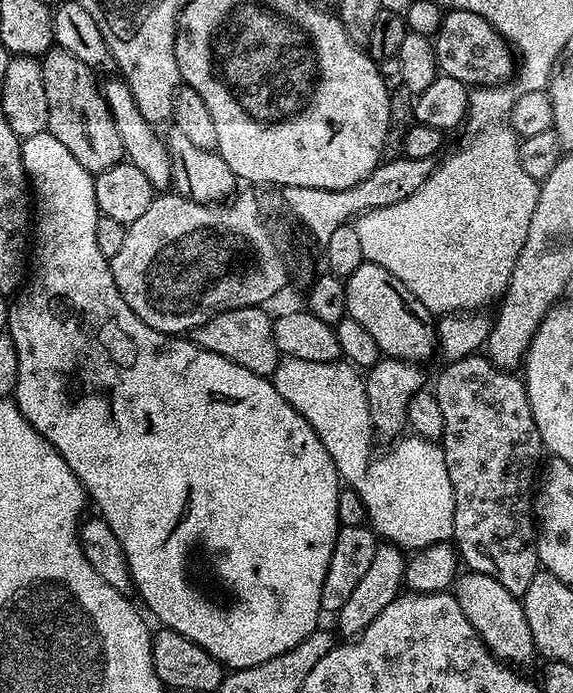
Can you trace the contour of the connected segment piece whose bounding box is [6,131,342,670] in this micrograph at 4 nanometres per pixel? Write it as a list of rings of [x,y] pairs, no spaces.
[[[48,131],[23,137],[20,149],[24,173],[28,176],[30,192],[34,197],[35,216],[30,271],[20,291],[9,303],[6,325],[16,351],[16,405],[32,428],[38,430],[38,434],[46,438],[54,450],[58,450],[58,454],[62,454],[66,466],[70,466],[82,482],[87,499],[96,503],[95,511],[110,526],[110,530],[118,534],[118,542],[122,542],[132,575],[134,592],[140,595],[139,603],[156,615],[157,625],[190,638],[190,642],[202,646],[202,650],[209,652],[228,670],[258,666],[262,662],[270,662],[270,658],[278,658],[278,654],[286,654],[286,650],[298,646],[298,642],[317,631],[316,619],[322,616],[322,582],[330,566],[336,535],[342,527],[342,481],[334,458],[326,454],[326,446],[322,446],[310,422],[306,422],[306,418],[302,418],[302,414],[298,414],[298,410],[294,410],[294,406],[290,406],[290,402],[274,390],[269,377],[254,374],[246,370],[246,366],[238,366],[238,362],[222,358],[222,354],[202,350],[191,339],[146,326],[146,322],[142,322],[142,318],[126,306],[116,285],[113,265],[109,257],[98,250],[96,227],[101,214],[94,198],[96,182],[93,173],[87,172],[78,158],[74,158],[74,154],[70,154],[70,150],[66,150],[66,146],[62,146],[62,142],[58,142],[58,138]]]

